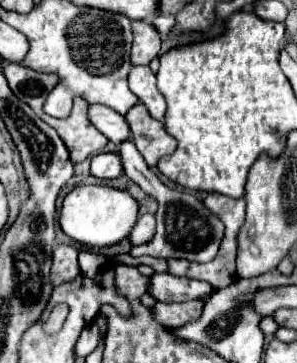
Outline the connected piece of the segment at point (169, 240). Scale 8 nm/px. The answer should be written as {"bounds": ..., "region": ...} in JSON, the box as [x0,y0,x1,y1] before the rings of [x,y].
{"bounds":[120,141,224,263],"region":[[[124,141],[120,145],[120,157],[124,163],[124,173],[158,201],[158,211],[156,211],[158,233],[156,233],[154,241],[144,247],[134,247],[130,251],[130,255],[132,257],[152,255],[152,257],[164,257],[164,259],[180,257],[180,259],[188,259],[188,261],[196,261],[196,263],[212,261],[216,257],[216,253],[220,249],[220,241],[224,237],[224,223],[220,223],[218,215],[212,215],[204,207],[204,203],[200,199],[196,199],[194,195],[166,187],[144,163],[144,157],[138,153],[138,149],[134,147],[132,141]]]}

